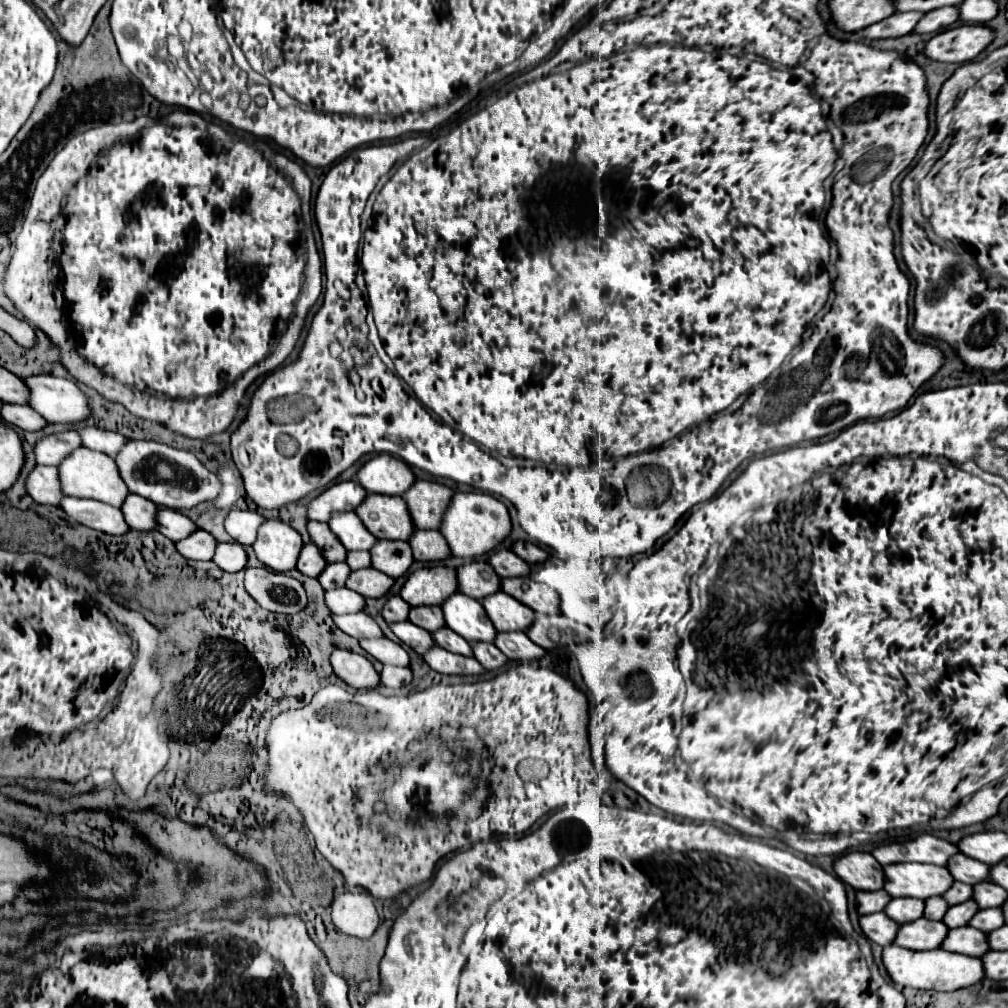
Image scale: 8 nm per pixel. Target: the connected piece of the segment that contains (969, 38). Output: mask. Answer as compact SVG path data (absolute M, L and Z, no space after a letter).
M961 24L955 28L947 28L927 40L923 54L935 62L961 64L973 60L989 42L993 40L993 32L985 26Z

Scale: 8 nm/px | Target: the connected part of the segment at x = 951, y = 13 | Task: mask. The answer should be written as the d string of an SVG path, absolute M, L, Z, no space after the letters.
M947 6L947 8L937 8L933 12L927 12L917 26L913 28L913 34L931 34L937 30L943 30L951 24L957 22L957 8L955 6Z

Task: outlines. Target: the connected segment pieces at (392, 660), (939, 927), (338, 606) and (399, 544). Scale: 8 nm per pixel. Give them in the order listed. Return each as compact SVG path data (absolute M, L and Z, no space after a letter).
M363 638L359 644L367 654L375 656L381 664L409 666L407 652L399 644L395 644L395 642L387 640L387 638Z
M919 918L907 924L899 924L893 944L909 950L933 950L939 948L947 930L949 928L943 922Z
M333 588L325 592L325 604L331 614L349 614L363 610L365 598L349 588Z
M377 540L369 552L371 566L391 578L403 576L413 562L411 548L403 540Z

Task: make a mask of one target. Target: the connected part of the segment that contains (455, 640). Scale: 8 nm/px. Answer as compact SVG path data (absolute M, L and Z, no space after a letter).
M443 626L443 628L435 630L435 632L431 632L431 636L433 636L433 640L435 640L437 646L441 646L441 648L445 648L445 650L449 650L449 652L463 654L463 656L473 656L469 642L465 642L465 640L463 640L459 634L455 634L451 628L445 628L445 626Z

